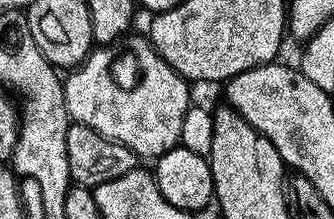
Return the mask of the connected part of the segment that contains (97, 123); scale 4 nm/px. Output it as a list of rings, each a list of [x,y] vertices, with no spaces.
[[[128,33],[113,45],[99,45],[92,50],[84,63],[79,64],[66,76],[63,84],[67,114],[74,122],[89,125],[101,133],[101,137],[109,137],[129,149],[144,160],[158,160],[166,151],[180,146],[181,125],[185,121],[185,113],[193,105],[188,80],[179,75],[162,59],[146,34]]]

